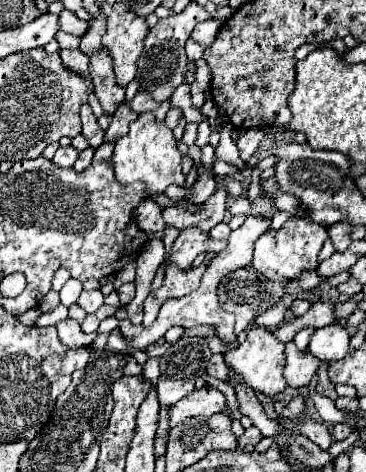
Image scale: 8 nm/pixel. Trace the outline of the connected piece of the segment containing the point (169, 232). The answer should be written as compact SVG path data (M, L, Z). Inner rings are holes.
M169 225L165 226L164 236L162 238L163 244L166 249L166 253L164 256L165 258L170 253L172 245L173 245L174 241L177 239L177 237L179 236L179 233L180 232L177 229L175 229L174 227L169 226Z

